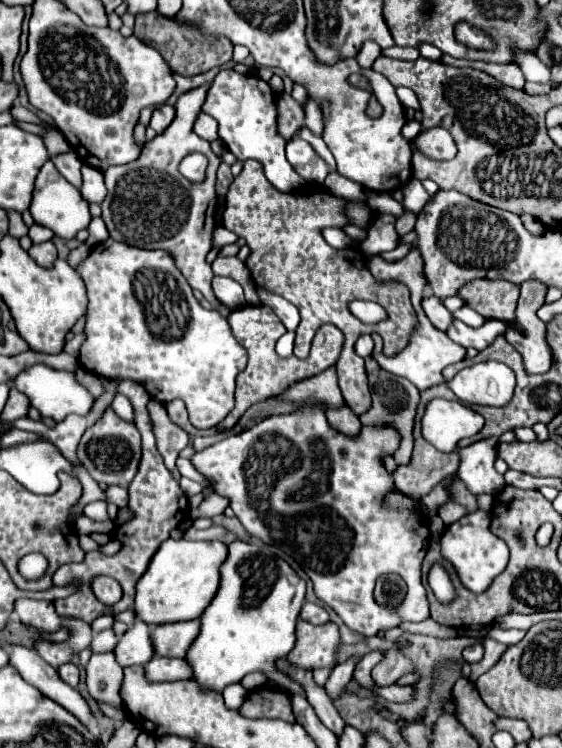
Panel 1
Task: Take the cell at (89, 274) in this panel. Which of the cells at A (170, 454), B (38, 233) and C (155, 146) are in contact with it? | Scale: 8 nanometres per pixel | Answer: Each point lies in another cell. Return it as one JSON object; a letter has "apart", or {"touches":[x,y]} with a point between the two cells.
{"A":{"touches":[158,401]},"B":"apart","C":{"touches":[156,249]}}

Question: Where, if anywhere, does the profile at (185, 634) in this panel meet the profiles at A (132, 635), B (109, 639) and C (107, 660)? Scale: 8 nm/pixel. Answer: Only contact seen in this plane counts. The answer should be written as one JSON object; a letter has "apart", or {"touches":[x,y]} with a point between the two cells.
{"A":{"touches":[152,641]},"B":"apart","C":"apart"}

